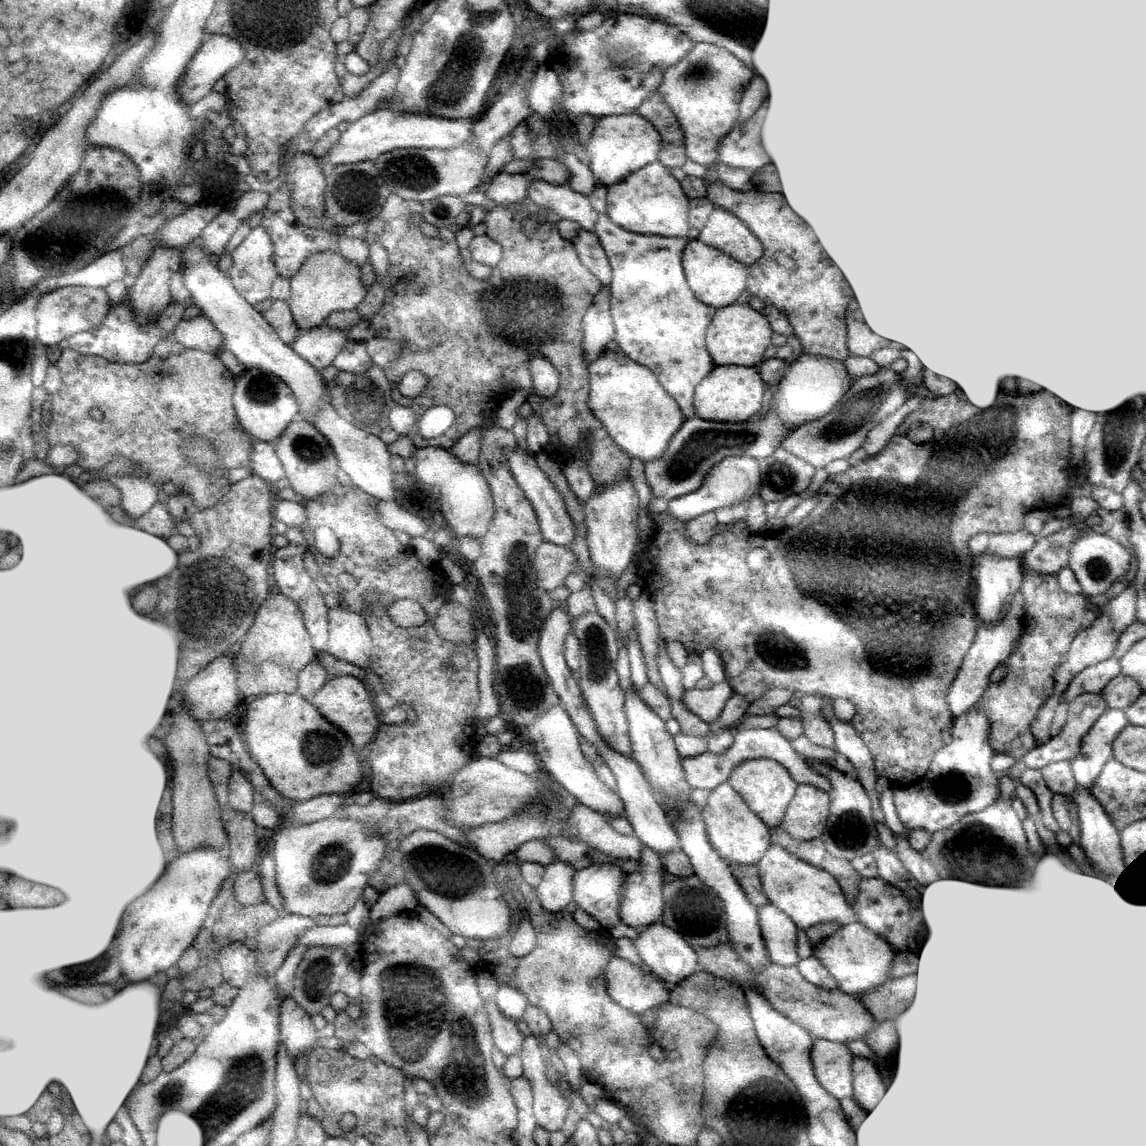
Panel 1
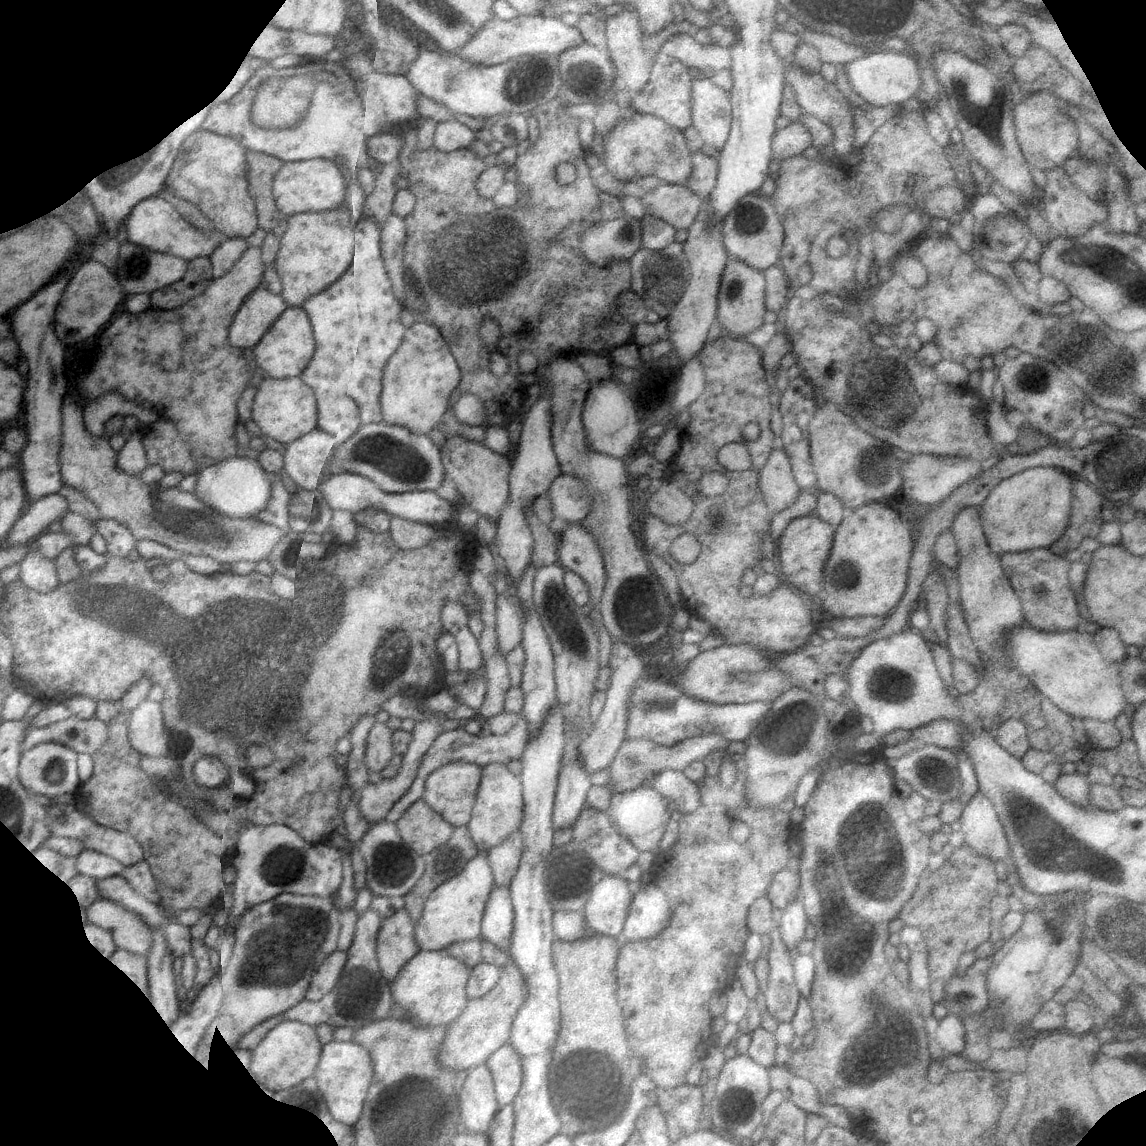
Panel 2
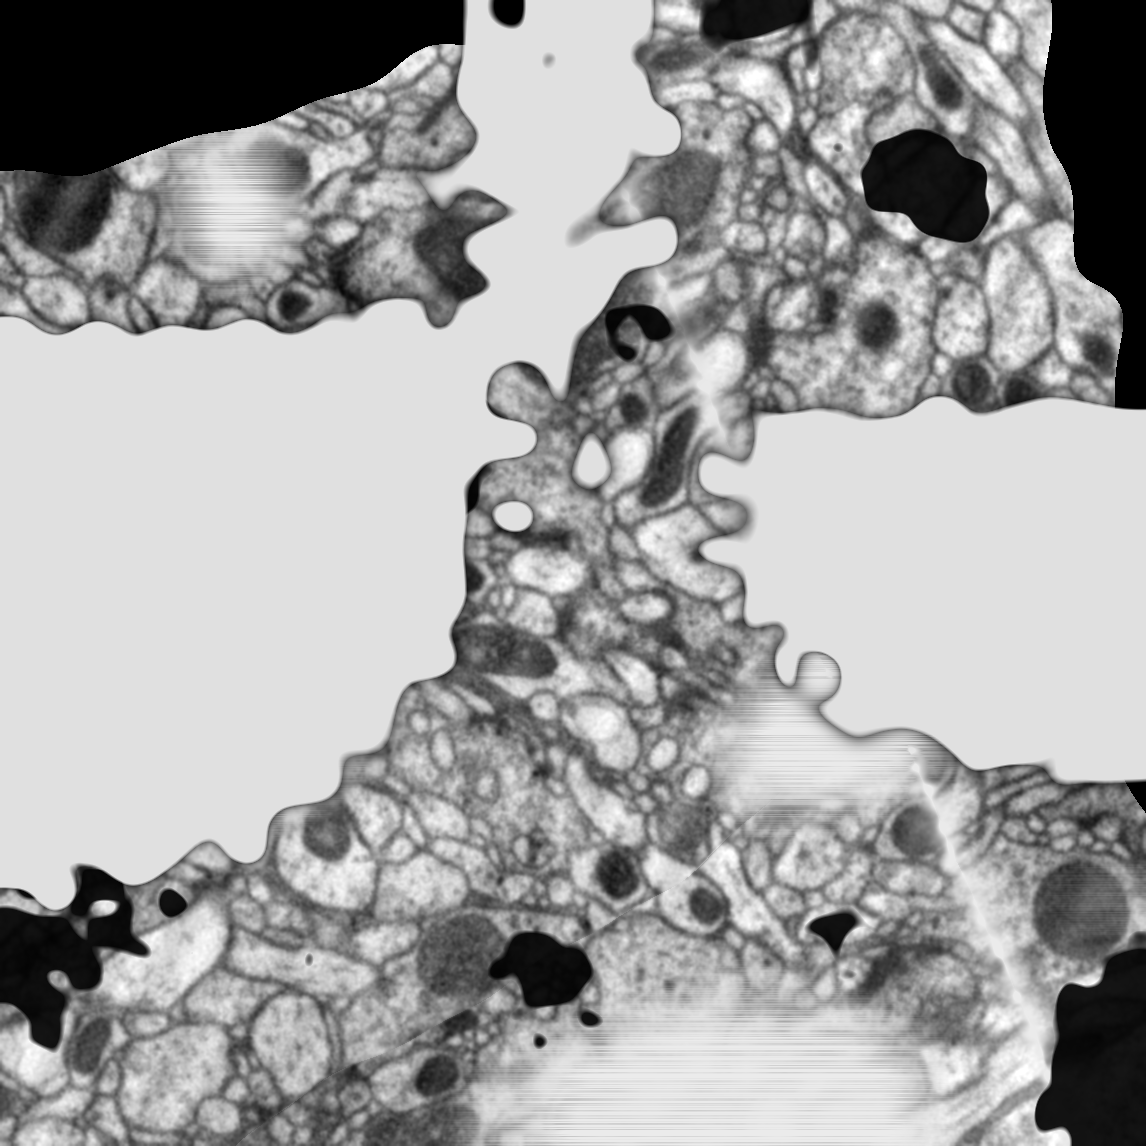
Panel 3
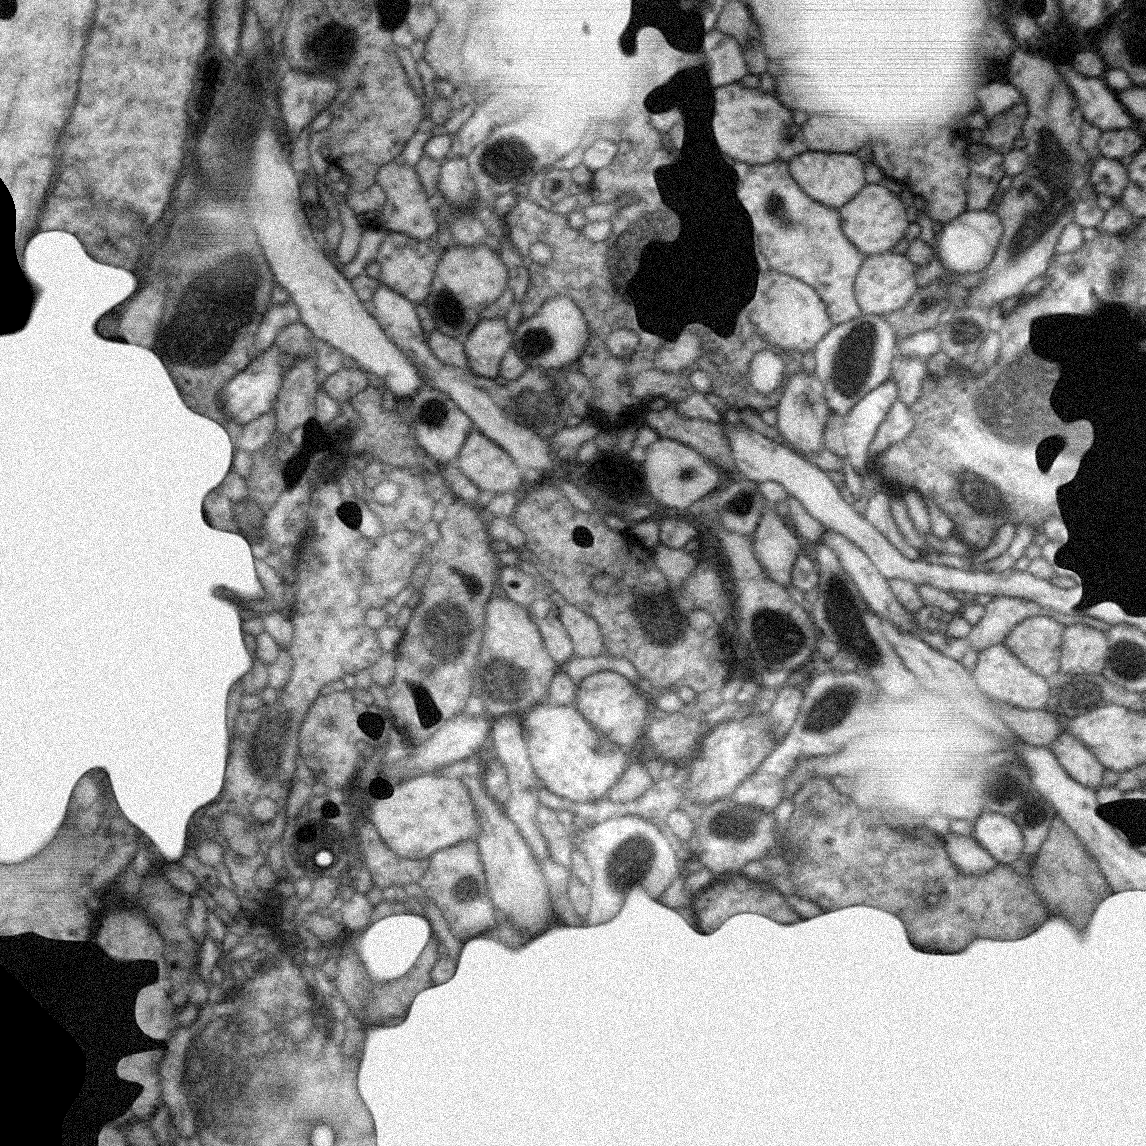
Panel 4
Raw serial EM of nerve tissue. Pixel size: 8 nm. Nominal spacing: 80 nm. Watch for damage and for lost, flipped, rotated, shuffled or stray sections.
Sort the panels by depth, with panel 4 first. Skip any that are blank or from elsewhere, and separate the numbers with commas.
4, 2, 1, 3

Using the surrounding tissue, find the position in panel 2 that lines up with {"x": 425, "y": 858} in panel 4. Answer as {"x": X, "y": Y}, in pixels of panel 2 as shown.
{"x": 1051, "y": 546}

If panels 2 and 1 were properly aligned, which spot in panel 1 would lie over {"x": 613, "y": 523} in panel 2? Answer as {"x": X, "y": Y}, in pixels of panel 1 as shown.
{"x": 510, "y": 608}

